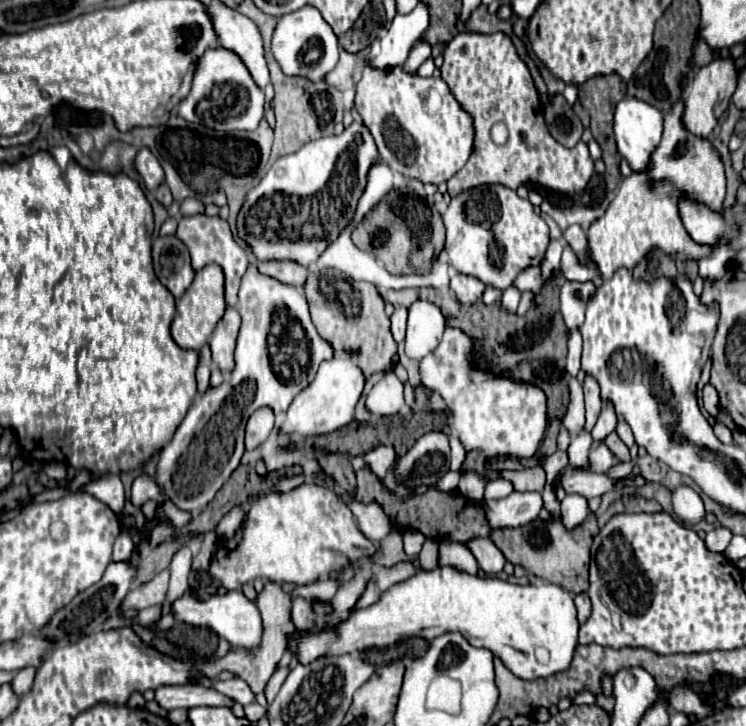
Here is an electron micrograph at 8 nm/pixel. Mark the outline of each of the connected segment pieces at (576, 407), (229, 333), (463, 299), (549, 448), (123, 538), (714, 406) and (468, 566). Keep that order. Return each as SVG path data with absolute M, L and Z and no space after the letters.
M570 377L568 387L570 387L570 405L562 423L568 429L568 433L576 437L578 433L584 431L584 395L582 395L582 385L578 383L578 379Z
M226 307L224 317L216 325L210 337L212 361L220 367L222 373L230 373L234 369L234 345L240 329L240 315L234 307Z
M462 273L452 275L450 285L452 285L452 291L456 293L456 297L462 305L472 305L478 299L482 299L482 293L484 293L484 287L486 287L480 279L474 279L474 277L468 277L468 275L462 275Z
M552 419L552 421L550 421L550 427L548 427L548 431L546 431L544 443L542 443L542 455L544 455L544 457L548 457L548 455L552 455L552 453L556 451L556 437L558 437L558 427L560 427L560 423L558 423L556 419Z
M120 535L114 543L114 553L112 553L112 561L122 561L122 559L130 559L132 555L132 549L134 549L134 543L128 535Z
M708 383L706 387L704 387L704 391L702 391L702 405L704 405L704 409L712 415L712 417L716 417L718 415L718 411L720 411L720 407L718 407L718 393L714 391L714 387Z
M442 541L438 545L438 565L450 565L458 571L466 571L470 575L478 573L478 563L472 555L472 551L466 547L466 543L458 541Z

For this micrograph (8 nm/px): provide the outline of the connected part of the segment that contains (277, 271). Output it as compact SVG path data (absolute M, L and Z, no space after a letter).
M264 261L264 263L258 263L258 269L260 273L270 275L294 287L304 287L306 277L308 277L308 267L302 267L294 261Z

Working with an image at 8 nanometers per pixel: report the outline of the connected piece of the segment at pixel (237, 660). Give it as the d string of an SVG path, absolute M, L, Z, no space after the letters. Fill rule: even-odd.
M266 583L264 591L256 599L256 605L258 605L258 609L262 613L262 621L264 621L264 635L262 635L260 647L256 651L238 649L234 653L228 653L220 661L208 661L206 665L196 665L196 669L202 671L202 673L206 673L206 675L212 675L212 677L216 677L222 669L234 671L234 673L238 673L250 685L250 689L254 693L262 693L264 691L264 685L268 683L268 679L272 677L272 673L276 669L276 663L280 661L280 657L286 651L286 633L292 633L294 631L294 625L290 621L290 595L284 593L280 589L280 585Z

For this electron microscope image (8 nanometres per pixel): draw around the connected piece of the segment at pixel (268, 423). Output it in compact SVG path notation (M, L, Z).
M268 407L254 411L254 415L250 415L246 423L246 451L252 451L262 441L266 441L272 429L274 429L274 411L270 411Z

